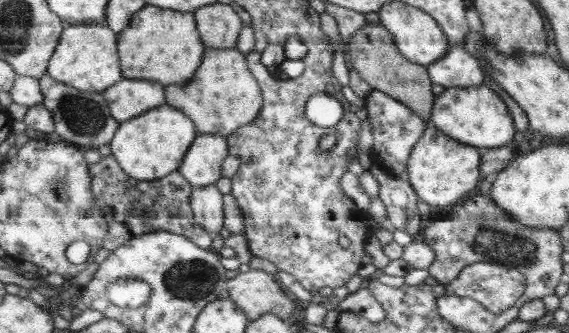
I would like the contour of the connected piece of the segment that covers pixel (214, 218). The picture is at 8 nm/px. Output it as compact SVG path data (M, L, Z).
M215 184L194 187L191 207L196 222L212 235L224 228L223 193L218 191Z

